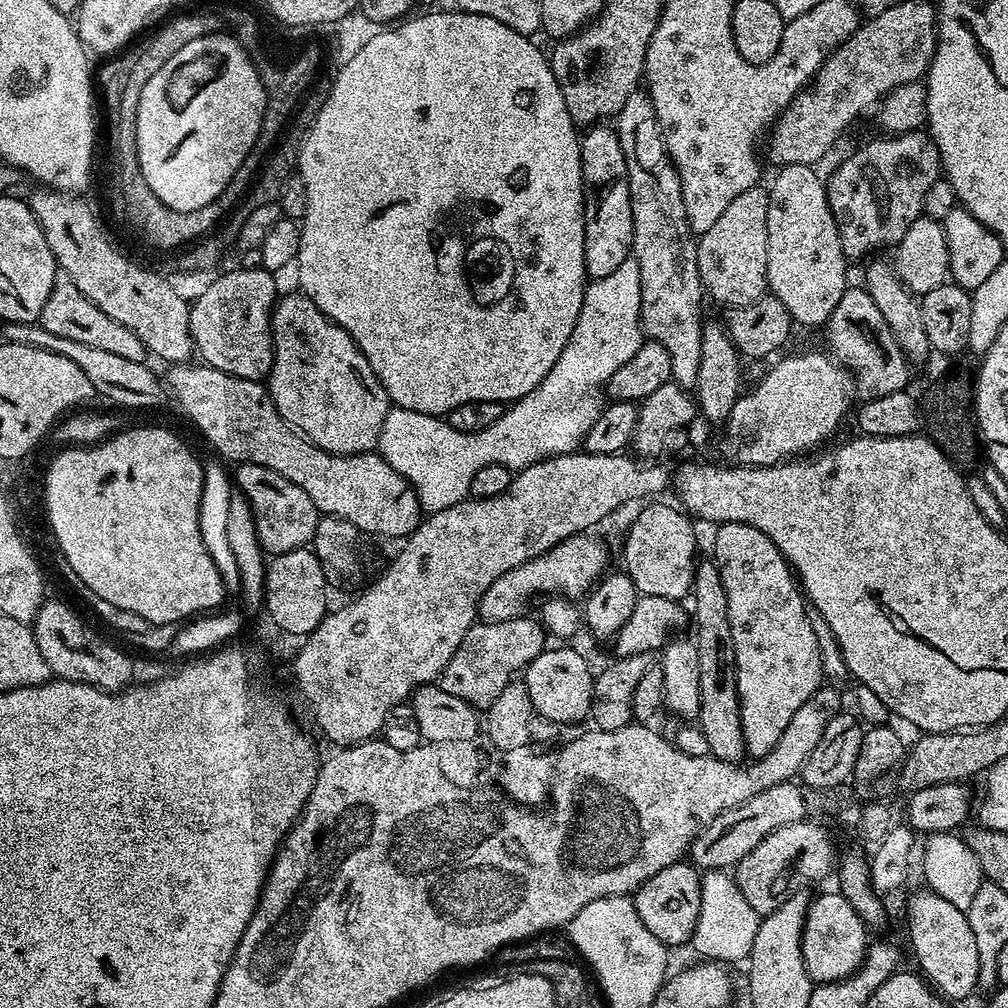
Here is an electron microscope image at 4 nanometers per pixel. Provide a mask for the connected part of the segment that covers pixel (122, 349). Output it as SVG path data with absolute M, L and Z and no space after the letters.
M57 271L54 278L54 290L50 290L50 298L46 298L46 306L42 306L39 327L50 330L50 334L58 334L58 338L70 338L73 342L82 342L85 346L94 346L98 350L107 350L110 354L119 354L122 358L130 358L130 362L145 363L150 353L142 338L134 334L134 330L126 330L122 322L114 322L114 318L102 314L74 282L70 282L70 274Z

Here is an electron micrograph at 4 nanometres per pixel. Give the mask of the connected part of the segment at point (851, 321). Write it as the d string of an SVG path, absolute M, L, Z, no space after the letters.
M850 286L844 291L842 298L838 298L838 306L834 306L834 314L830 314L830 318L822 325L822 332L832 359L852 373L854 396L857 401L886 398L886 394L903 392L909 387L910 361L898 346L894 334L890 334L890 326L886 326L886 318L882 318L882 310L874 306L874 298L870 298L870 294L863 287Z

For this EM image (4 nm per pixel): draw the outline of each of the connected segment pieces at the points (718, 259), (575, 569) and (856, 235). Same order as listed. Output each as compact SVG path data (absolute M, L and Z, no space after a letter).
M757 186L738 194L726 211L710 226L710 230L699 233L696 245L698 270L700 271L701 285L709 297L712 296L723 306L737 308L743 304L753 304L755 300L762 299L768 292L768 275L766 274L766 214L770 210L768 201L768 188Z
M581 534L572 536L568 540L562 541L561 544L555 544L549 552L543 552L540 556L527 560L522 566L514 566L514 570L506 570L506 574L502 574L502 578L498 578L494 582L490 582L490 590L486 590L486 594L482 594L480 599L480 607L478 616L483 623L490 622L506 622L512 620L516 615L523 613L524 608L531 602L535 596L551 597L555 594L557 597L579 598L587 597L592 591L594 585L605 575L608 564L608 552L604 549L604 544L598 537L592 536L596 534Z
M917 130L915 132L904 132L901 134L901 136L893 136L891 134L888 134L880 139L884 139L884 140L872 140L869 142L869 144L862 145L861 148L857 150L857 152L850 153L849 156L846 157L845 160L842 161L841 164L838 165L837 168L833 170L832 177L830 178L827 177L827 180L826 180L826 187L828 190L828 201L830 202L830 214L834 214L834 222L838 226L838 238L842 242L842 250L844 251L845 257L847 257L847 259L852 262L855 262L855 260L862 259L863 256L869 255L868 257L871 257L873 254L876 254L876 253L871 254L871 252L876 252L879 250L879 248L886 247L887 244L889 244L889 246L895 246L895 245L900 244L902 242L902 238L906 234L906 230L910 230L910 226L912 225L912 223L916 221L916 219L918 219L919 216L921 216L923 213L926 190L930 190L930 186L934 186L934 182L938 179L941 179L941 176L942 176L942 169L940 166L940 155L938 155L938 153L936 152L936 147L934 146L934 142L932 141L931 136L928 135L927 131Z

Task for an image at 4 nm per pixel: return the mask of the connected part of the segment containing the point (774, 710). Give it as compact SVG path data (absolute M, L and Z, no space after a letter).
M721 524L715 529L714 559L726 590L730 614L730 634L734 634L734 658L740 699L740 725L747 755L759 758L770 754L782 738L782 730L790 726L790 718L822 687L825 679L818 638L808 617L810 608L793 573L792 565L778 550L778 546L762 530L749 524Z

